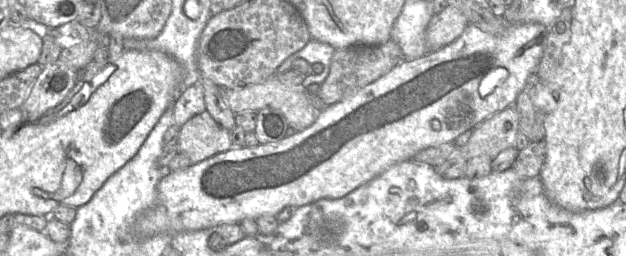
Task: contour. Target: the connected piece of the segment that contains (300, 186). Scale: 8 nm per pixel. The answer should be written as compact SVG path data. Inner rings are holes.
M503 16L502 20L504 21L503 25L469 23L462 35L452 43L417 59L403 59L403 61L395 66L389 73L357 90L342 101L328 106L324 111L320 112L318 118L312 125L301 131L296 131L289 137L285 137L278 142L259 144L251 148L245 146L241 148L231 148L182 170L170 172L158 183L155 203L149 209L139 214L137 218L130 219L131 226L125 228L125 233L120 232L121 237L126 240L142 240L158 234L198 231L230 223L240 224L245 219L257 220L260 216L264 215L276 216L288 206L298 208L321 199L339 199L376 178L393 165L412 160L421 150L439 146L447 142L453 142L459 135L467 130L476 128L493 114L511 107L525 88L529 76L537 72L537 68L543 57L544 44L548 36L549 28L540 23L511 23Z

